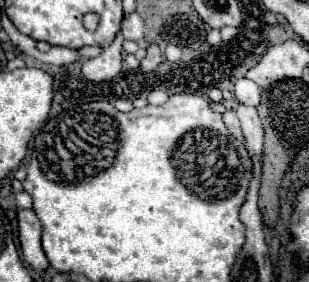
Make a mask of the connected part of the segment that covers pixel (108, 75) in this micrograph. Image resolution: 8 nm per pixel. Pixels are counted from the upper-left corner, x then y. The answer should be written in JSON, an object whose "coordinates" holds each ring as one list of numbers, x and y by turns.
{"coordinates":[[119,33,115,41,99,57,83,61,81,75,91,83,101,83,117,77,121,71,121,43,123,43,123,37]]}

